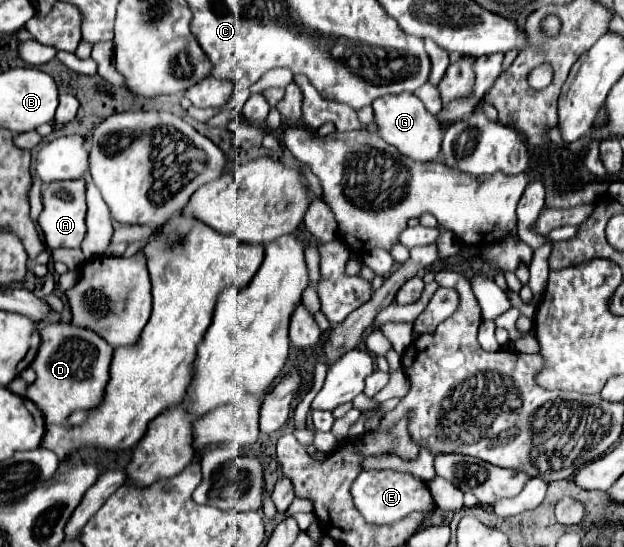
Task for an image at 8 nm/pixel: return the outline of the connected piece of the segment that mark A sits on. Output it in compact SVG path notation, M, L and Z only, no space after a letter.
M84 179L76 181L54 181L46 187L42 203L44 211L38 217L38 225L44 233L46 245L50 249L58 247L80 247L86 237L86 199L84 199Z

